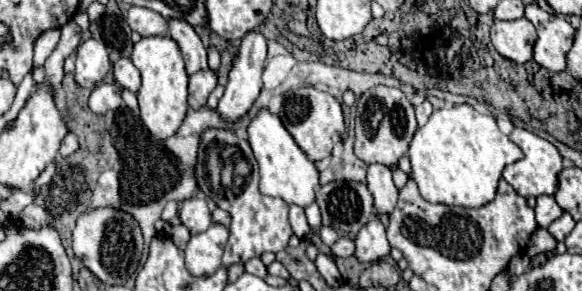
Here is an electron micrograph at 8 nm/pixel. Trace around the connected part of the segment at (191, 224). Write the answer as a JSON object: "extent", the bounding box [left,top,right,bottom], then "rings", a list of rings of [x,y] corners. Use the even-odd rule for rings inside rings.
{"extent":[178,197,212,233],"rings":[[[204,197],[186,199],[178,215],[180,215],[180,221],[190,229],[190,233],[206,231],[212,225],[208,199],[204,199]]]}

